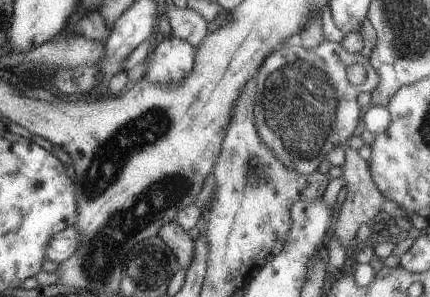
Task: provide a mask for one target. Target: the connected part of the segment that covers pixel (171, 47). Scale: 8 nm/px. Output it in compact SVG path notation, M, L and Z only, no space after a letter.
M168 37L160 38L151 55L151 60L147 64L145 80L149 84L177 84L185 78L194 63L196 47L191 46L185 40Z

